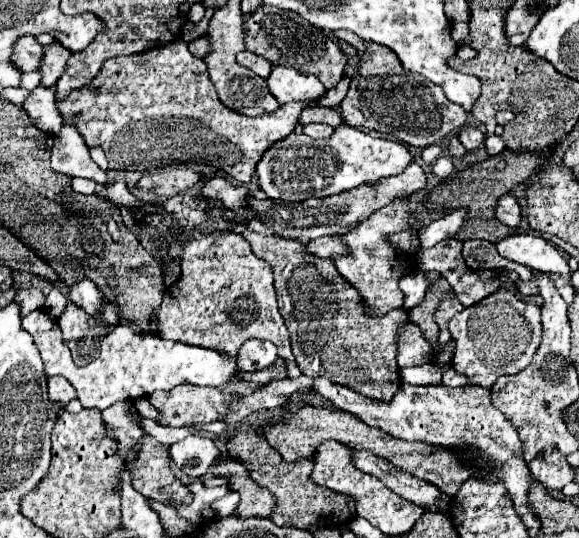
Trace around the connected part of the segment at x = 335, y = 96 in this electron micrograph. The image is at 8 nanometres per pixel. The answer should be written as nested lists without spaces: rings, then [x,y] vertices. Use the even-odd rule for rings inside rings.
[[[344,76],[344,78],[338,82],[338,86],[332,88],[332,90],[328,90],[328,94],[322,98],[322,106],[334,106],[334,104],[340,104],[342,98],[346,96],[346,92],[348,92],[348,84],[350,84],[350,78]]]

